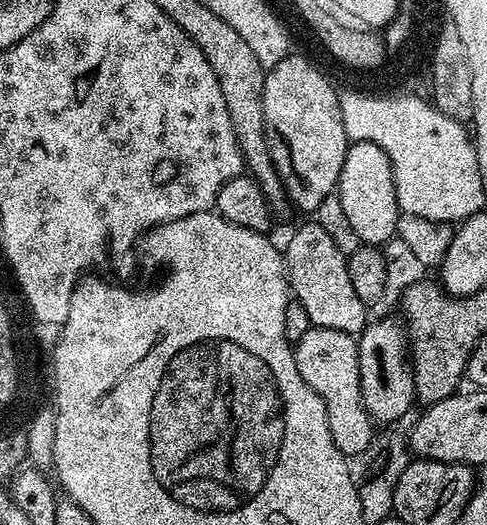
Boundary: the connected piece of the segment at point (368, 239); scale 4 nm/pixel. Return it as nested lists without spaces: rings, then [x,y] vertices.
[[[356,142],[347,149],[344,156],[344,168],[340,172],[340,180],[336,187],[336,193],[340,204],[344,204],[344,212],[356,232],[359,243],[367,246],[385,247],[385,242],[392,239],[398,232],[398,219],[400,211],[396,200],[396,188],[394,187],[394,173],[388,156],[376,144],[371,142]]]

